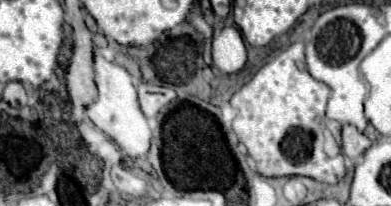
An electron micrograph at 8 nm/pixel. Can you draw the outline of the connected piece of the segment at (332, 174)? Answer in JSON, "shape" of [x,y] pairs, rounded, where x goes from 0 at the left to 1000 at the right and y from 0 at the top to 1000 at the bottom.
{"shape":[[[754,199],[734,238],[724,238],[708,277],[698,277],[688,306],[678,306],[652,374],[627,403],[606,451],[591,471],[591,519],[606,529],[606,568],[596,578],[596,636],[611,665],[611,684],[632,714],[637,752],[657,791],[657,830],[678,859],[729,859],[729,850],[780,850],[826,888],[862,888],[882,850],[882,782],[867,733],[867,762],[841,762],[831,733],[836,694],[836,626],[841,587],[831,558],[836,490],[841,490],[847,432],[826,413],[826,393],[811,393],[795,374],[780,316],[780,209]]]}

